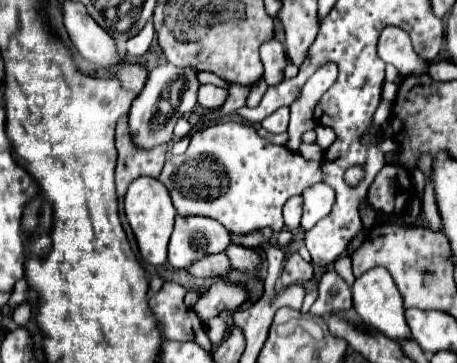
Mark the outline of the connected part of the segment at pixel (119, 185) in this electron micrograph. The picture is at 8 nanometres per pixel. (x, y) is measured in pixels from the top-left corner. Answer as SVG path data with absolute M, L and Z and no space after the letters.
M126 115L120 117L116 127L116 147L118 147L118 165L116 165L116 191L122 197L128 189L128 185L142 175L158 177L164 167L166 157L166 145L160 145L158 149L134 149L134 143L130 141L126 133Z

